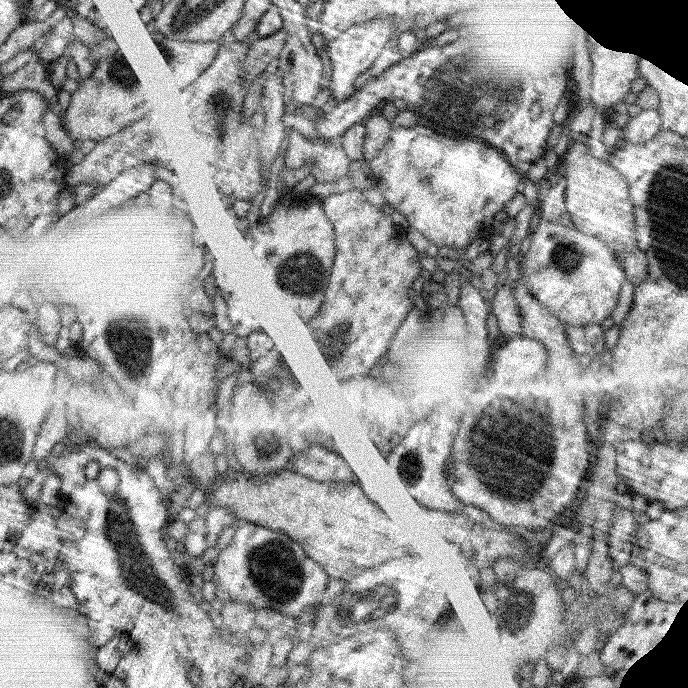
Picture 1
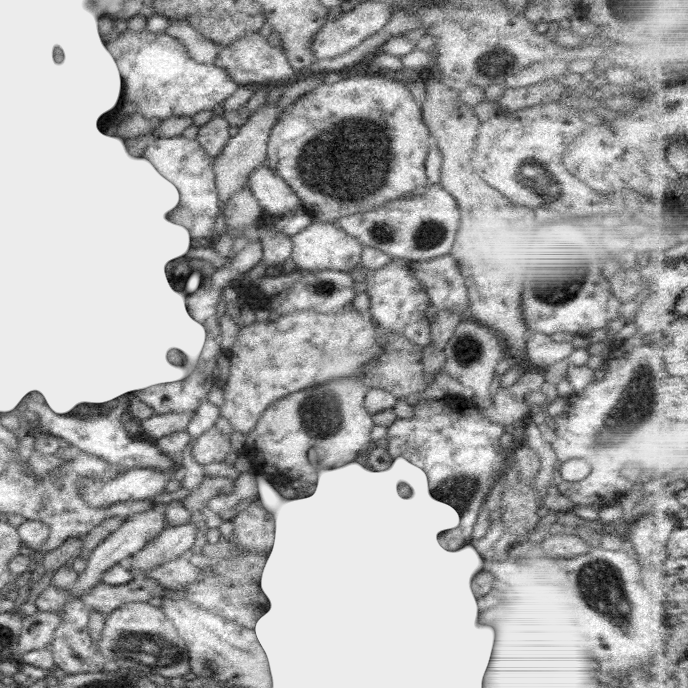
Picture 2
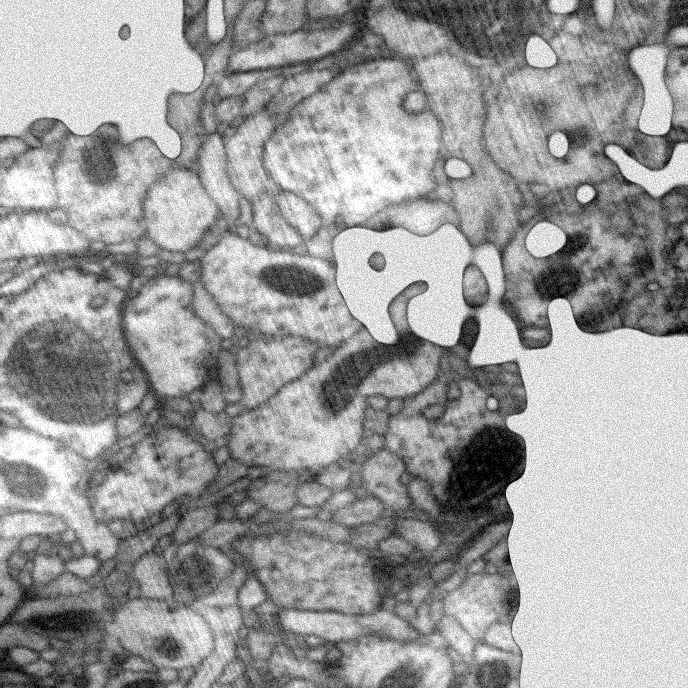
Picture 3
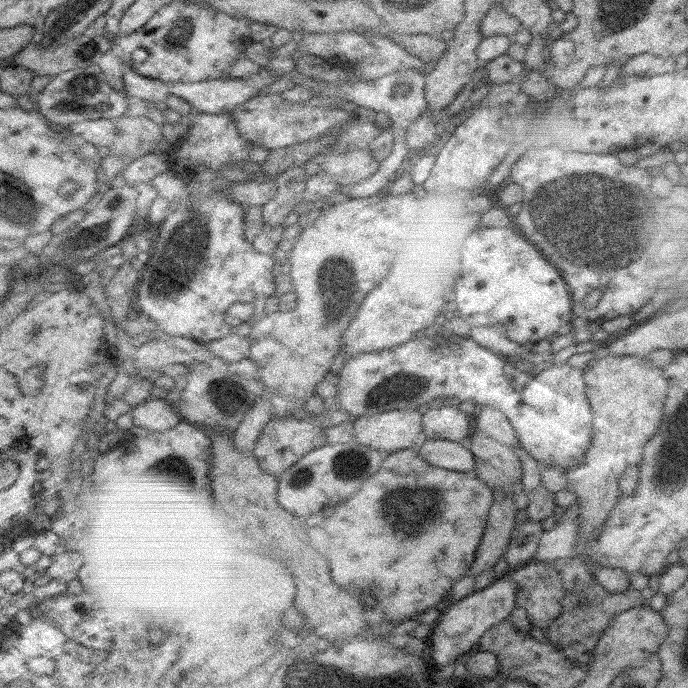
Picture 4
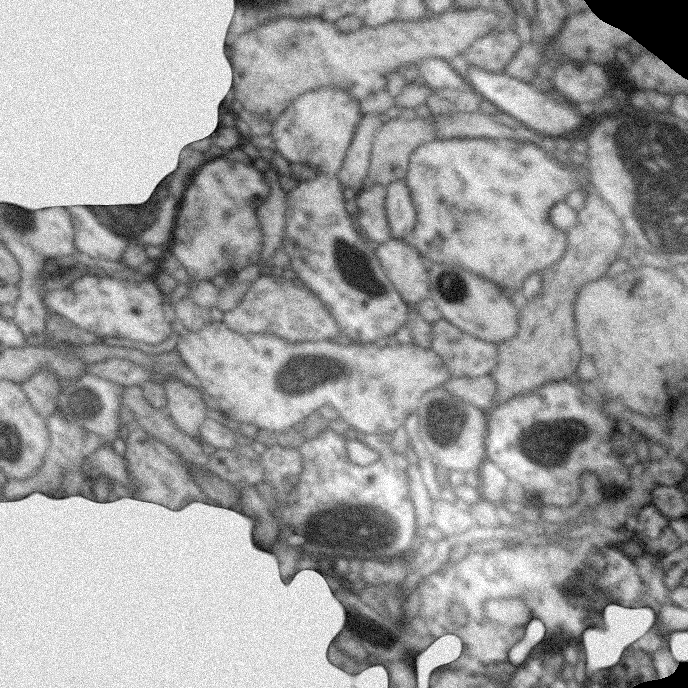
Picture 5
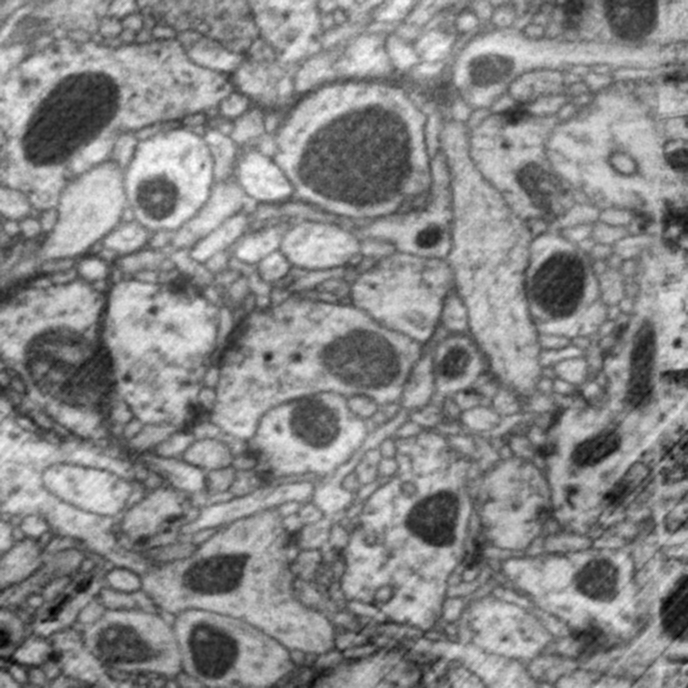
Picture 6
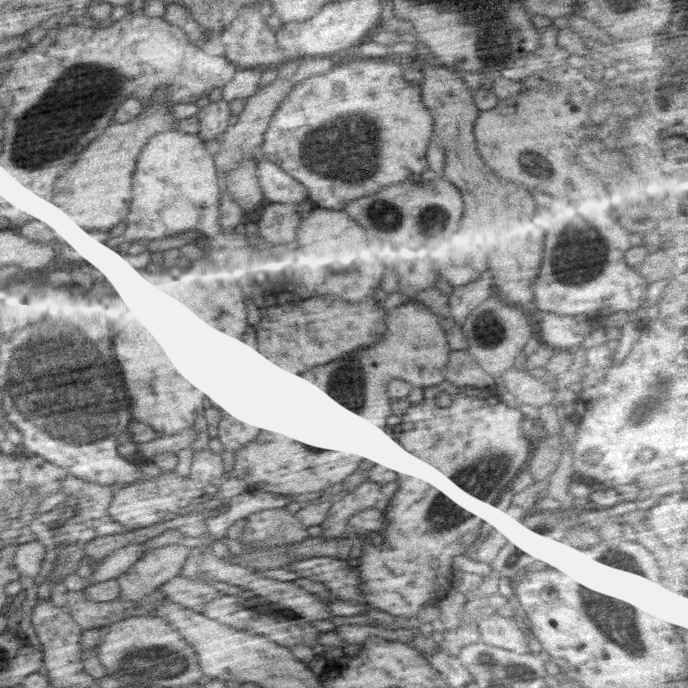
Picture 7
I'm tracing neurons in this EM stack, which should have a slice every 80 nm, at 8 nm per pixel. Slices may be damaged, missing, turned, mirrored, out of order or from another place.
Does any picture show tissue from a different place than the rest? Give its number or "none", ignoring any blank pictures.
none

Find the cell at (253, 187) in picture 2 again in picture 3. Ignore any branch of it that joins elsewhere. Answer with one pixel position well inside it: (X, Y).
(295, 211)

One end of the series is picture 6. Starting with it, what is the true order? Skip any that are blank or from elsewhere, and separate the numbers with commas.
6, 1, 2, 7, 4, 5, 3

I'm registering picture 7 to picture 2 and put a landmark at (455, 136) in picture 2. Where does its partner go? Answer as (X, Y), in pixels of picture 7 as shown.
(454, 125)

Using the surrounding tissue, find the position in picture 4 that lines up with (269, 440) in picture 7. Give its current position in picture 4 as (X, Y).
(382, 253)

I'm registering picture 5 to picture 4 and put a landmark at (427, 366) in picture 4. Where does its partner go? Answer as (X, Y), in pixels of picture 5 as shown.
(328, 259)

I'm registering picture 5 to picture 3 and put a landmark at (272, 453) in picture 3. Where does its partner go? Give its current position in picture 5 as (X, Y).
(217, 373)

